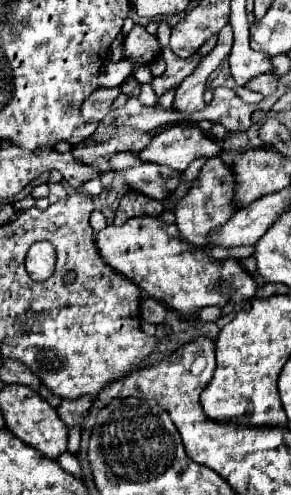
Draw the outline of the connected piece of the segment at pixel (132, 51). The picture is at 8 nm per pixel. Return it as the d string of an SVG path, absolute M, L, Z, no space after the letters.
M134 26L124 40L124 56L132 58L136 66L154 62L156 58L160 58L158 38L148 34L144 26Z

